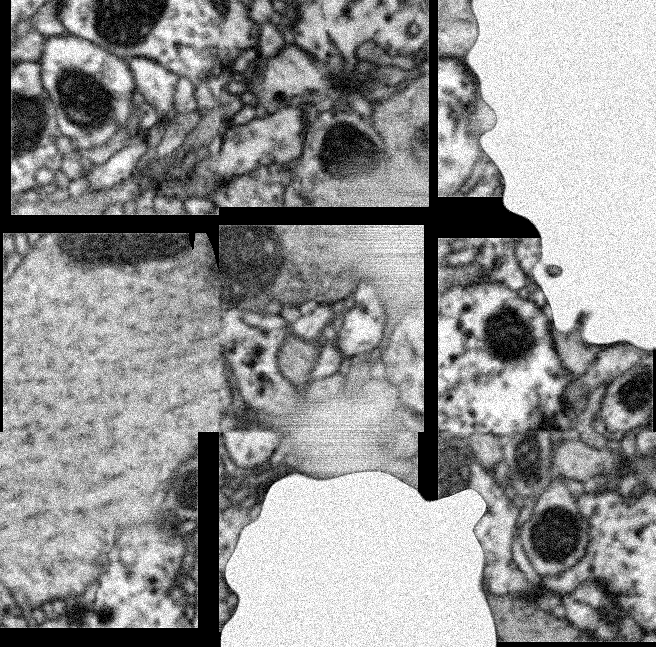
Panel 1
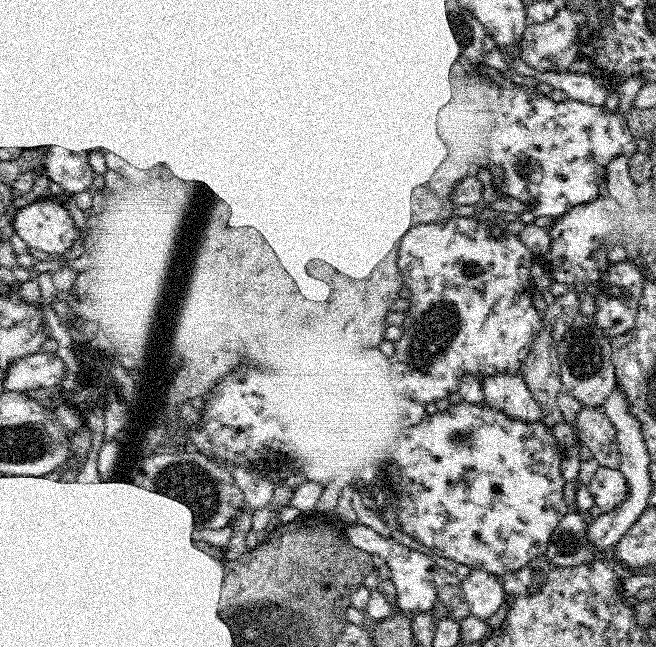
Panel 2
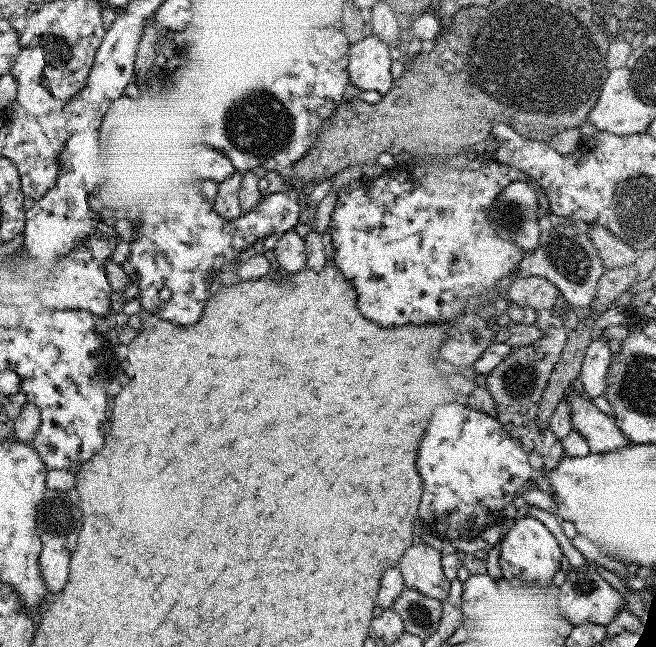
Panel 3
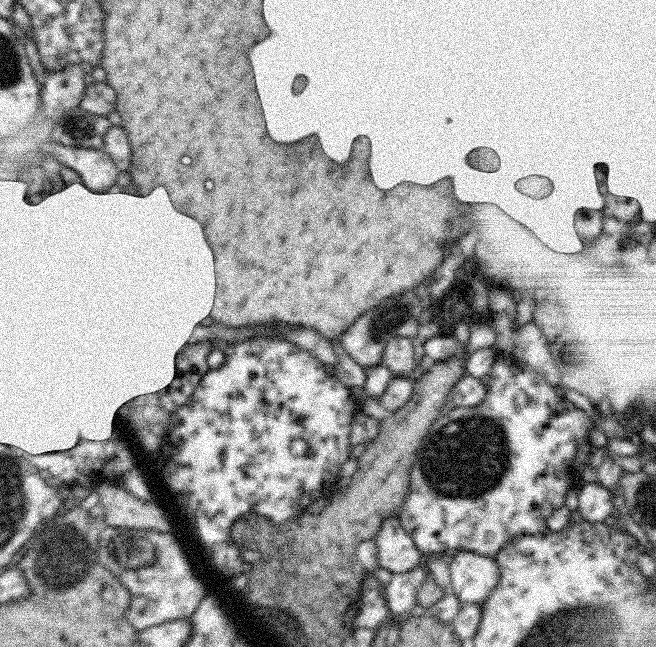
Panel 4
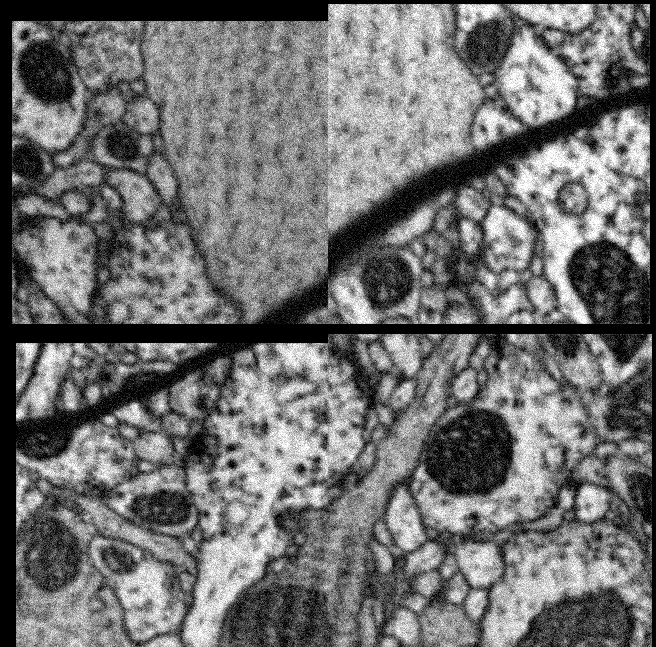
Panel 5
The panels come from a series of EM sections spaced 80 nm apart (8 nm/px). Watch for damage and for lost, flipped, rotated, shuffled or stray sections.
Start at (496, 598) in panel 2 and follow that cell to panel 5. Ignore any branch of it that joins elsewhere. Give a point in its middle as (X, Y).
(482, 563)

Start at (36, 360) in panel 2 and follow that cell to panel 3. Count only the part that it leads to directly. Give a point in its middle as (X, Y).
(602, 435)

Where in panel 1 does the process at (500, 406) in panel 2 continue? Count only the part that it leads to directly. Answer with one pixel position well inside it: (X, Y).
(576, 348)

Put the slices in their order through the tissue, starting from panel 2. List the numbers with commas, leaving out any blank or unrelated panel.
2, 1, 3, 4, 5

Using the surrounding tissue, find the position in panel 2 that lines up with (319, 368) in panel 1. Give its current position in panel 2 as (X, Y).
(423, 620)

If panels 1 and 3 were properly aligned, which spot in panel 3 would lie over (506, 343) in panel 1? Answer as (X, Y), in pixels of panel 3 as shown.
(256, 118)

